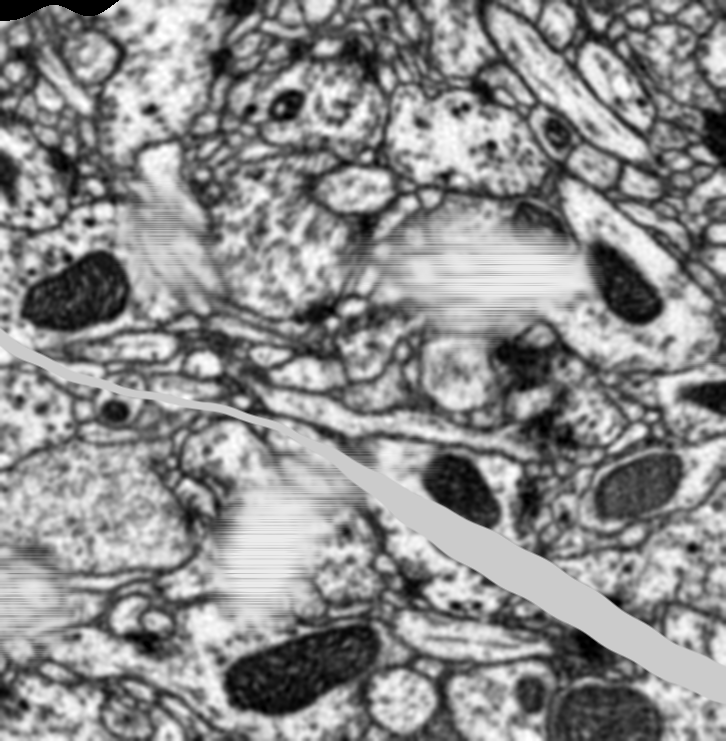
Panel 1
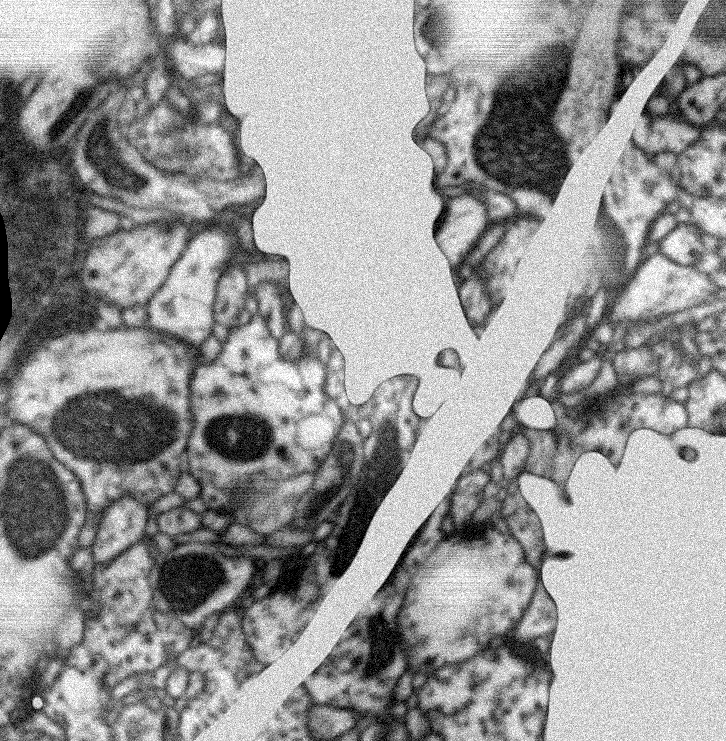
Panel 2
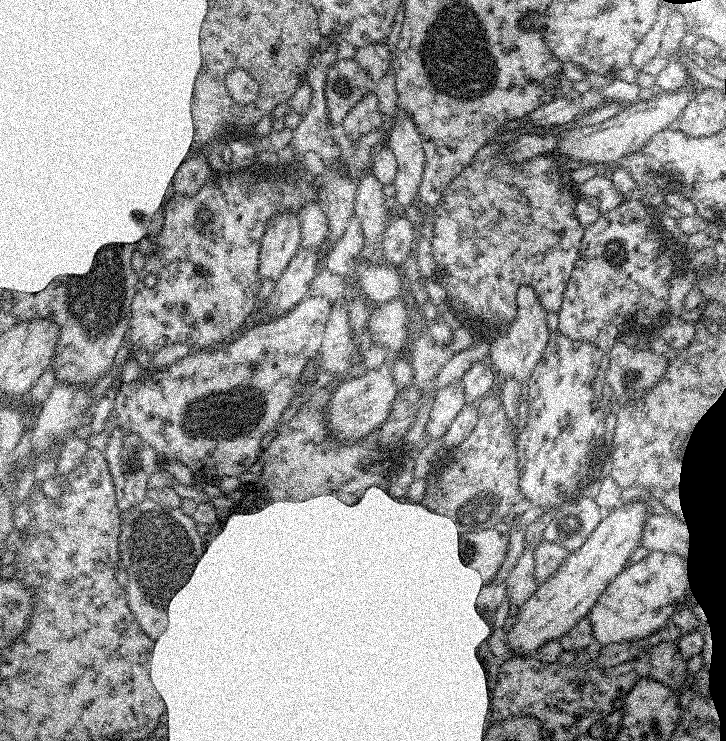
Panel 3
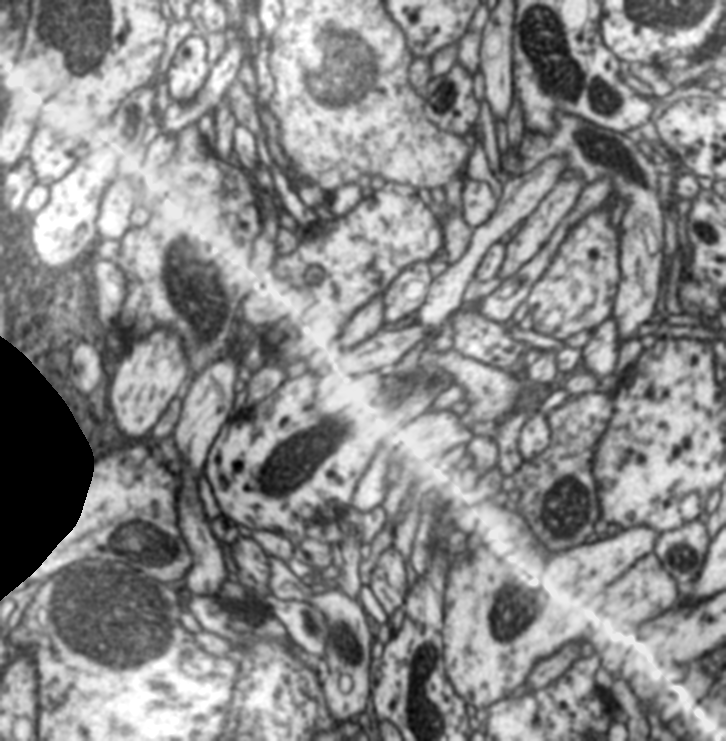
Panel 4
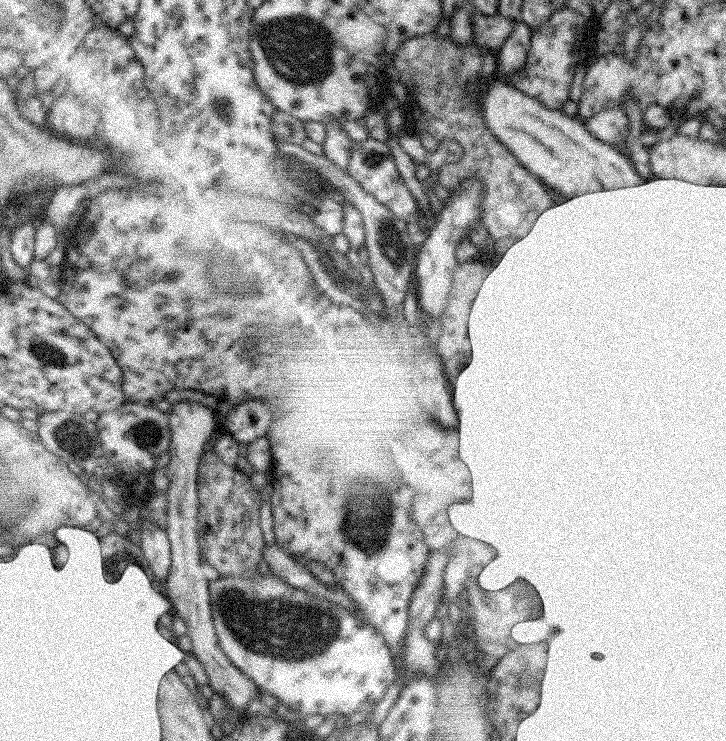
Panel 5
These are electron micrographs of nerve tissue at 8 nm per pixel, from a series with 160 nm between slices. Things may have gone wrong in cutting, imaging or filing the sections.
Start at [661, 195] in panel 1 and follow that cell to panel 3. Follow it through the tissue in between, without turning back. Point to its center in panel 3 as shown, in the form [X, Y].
[519, 586]

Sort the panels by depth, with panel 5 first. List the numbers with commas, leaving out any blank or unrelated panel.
5, 3, 1, 4, 2

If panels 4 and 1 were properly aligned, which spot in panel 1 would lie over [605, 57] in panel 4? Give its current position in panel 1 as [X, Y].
[72, 227]

